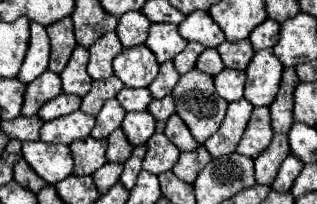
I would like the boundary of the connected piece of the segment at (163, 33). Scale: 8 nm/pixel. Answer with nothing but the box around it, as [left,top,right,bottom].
[146,23,186,63]

